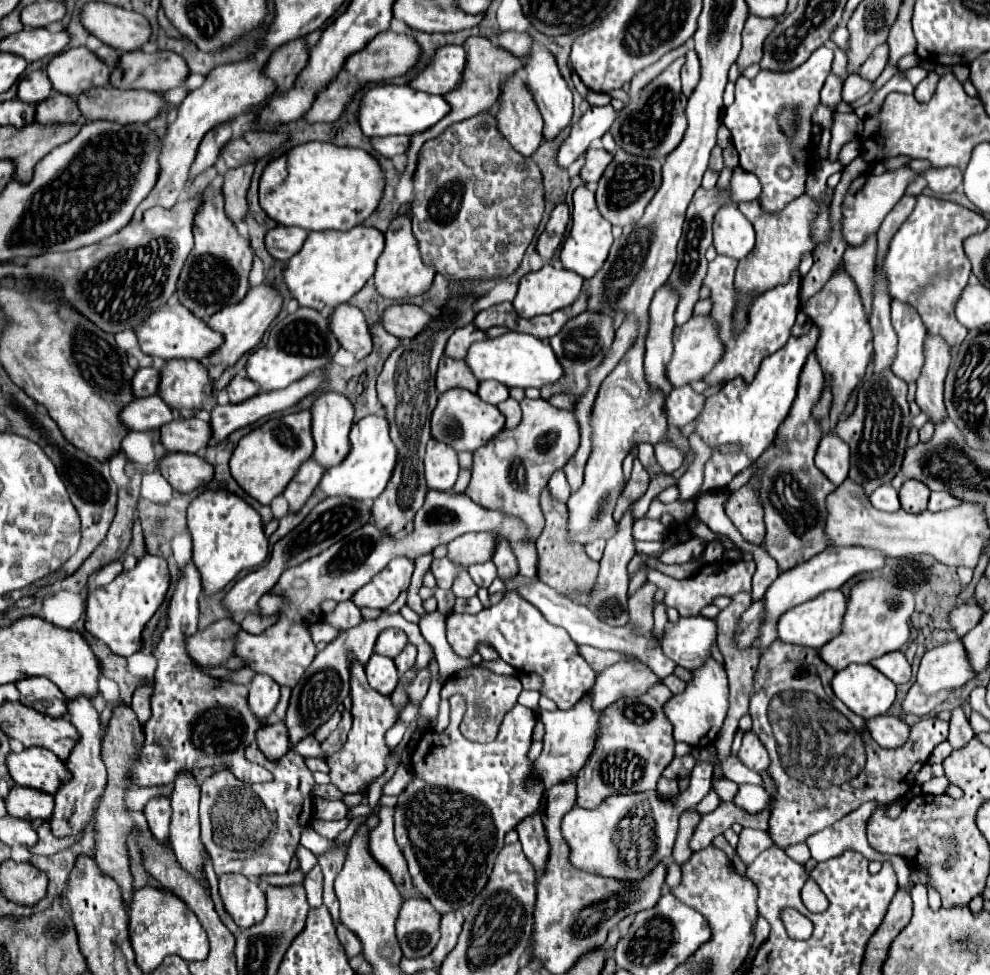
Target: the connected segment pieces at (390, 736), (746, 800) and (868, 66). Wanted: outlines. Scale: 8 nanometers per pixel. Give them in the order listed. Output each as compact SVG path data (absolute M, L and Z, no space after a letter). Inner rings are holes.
M396 723L386 732L386 744L390 748L396 748L402 742L402 736L404 736L404 724Z
M740 784L738 792L734 796L734 804L738 804L740 808L744 808L744 810L754 814L754 812L760 812L762 808L766 808L768 796L766 796L766 790L762 790L760 786Z
M882 44L882 46L878 46L878 48L870 54L870 58L860 66L858 74L860 74L864 80L874 82L874 80L882 74L886 62L888 62L888 48L886 48L886 44Z

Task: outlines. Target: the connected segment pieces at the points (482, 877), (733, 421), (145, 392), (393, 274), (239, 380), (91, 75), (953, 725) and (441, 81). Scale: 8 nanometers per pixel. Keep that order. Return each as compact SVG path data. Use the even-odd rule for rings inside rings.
M452 696L448 728L444 732L436 732L432 728L422 734L410 758L414 776L408 786L398 794L394 814L396 842L408 862L412 884L440 914L464 910L472 904L472 900L482 892L488 876L492 874L492 866L504 846L506 832L516 828L516 824L524 816L538 812L542 798L542 788L528 782L532 762L528 762L526 754L532 744L534 712L524 706L514 706L510 712L506 712L496 740L490 744L478 744L466 740L460 732L460 722L464 714L462 710L462 698Z
M812 326L812 332L806 336L800 336L800 338L792 336L786 348L774 352L774 356L768 356L762 362L758 376L750 384L744 384L742 378L734 378L718 394L706 398L706 404L696 418L698 422L696 432L708 446L712 446L714 454L704 466L704 484L694 498L700 498L710 490L728 486L736 474L750 468L750 464L754 464L772 446L778 426L786 420L792 408L792 402L796 398L796 388L798 388L798 376L808 358L808 352L812 352L816 346L816 340L818 340L818 330L814 326ZM730 442L740 442L744 446L742 452L734 456L720 454L718 446L730 444Z
M140 368L132 378L134 398L154 396L158 392L158 368Z
M402 214L396 216L388 230L386 230L386 248L378 258L376 264L376 274L374 274L374 282L376 288L382 296L386 298L406 298L406 296L416 296L422 294L430 288L432 280L436 276L436 270L432 266L426 266L422 262L420 256L420 248L418 248L418 240L412 234L412 220L410 214Z
M234 376L234 378L230 380L230 384L226 386L226 392L228 392L230 402L238 404L238 402L244 402L246 398L252 398L252 396L258 392L258 386L254 386L250 378Z
M80 46L56 54L48 62L46 74L54 90L74 98L94 86L108 84L110 68L88 48Z
M956 706L952 710L952 718L950 718L950 734L948 734L948 742L952 744L952 748L962 748L968 740L974 738L974 732L970 728L970 722L962 710L962 706Z
M464 46L438 48L430 64L422 72L418 72L418 76L412 78L408 86L414 90L422 90L428 94L440 94L440 96L454 90L454 86L462 78L462 70L466 62L464 54L466 54Z

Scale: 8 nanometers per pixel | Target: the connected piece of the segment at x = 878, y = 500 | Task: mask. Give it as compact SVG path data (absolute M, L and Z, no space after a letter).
M882 484L880 488L876 488L870 496L870 502L880 508L880 510L886 510L886 512L894 512L900 508L900 502L898 502L898 492L892 488L892 484Z

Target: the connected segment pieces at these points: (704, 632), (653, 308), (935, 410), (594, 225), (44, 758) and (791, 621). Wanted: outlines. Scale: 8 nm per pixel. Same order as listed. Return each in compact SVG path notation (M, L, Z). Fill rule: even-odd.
M690 616L690 618L680 618L678 622L670 622L662 634L662 652L674 660L678 666L686 670L694 670L704 664L706 656L710 654L712 642L716 640L716 622L704 616Z
M666 282L656 290L650 304L650 336L646 338L646 376L666 388L666 394L672 390L666 380L666 364L672 356L672 330L674 330L674 310L680 302L678 292Z
M928 334L924 342L924 356L926 362L916 380L916 404L930 416L930 422L936 424L938 420L942 420L942 416L946 416L942 392L944 378L950 368L950 346L946 344L946 340L942 340L942 336Z
M580 186L574 190L574 210L572 210L572 228L562 244L560 250L560 262L566 270L574 270L582 278L590 278L598 272L598 268L604 264L608 250L612 246L612 226L608 220L602 218L602 214L596 208L594 192L590 192L586 186Z
M24 748L22 752L10 752L6 766L16 784L36 788L54 794L62 778L68 780L68 772L58 756L46 748Z
M826 590L816 598L800 604L798 608L792 608L790 612L782 614L782 620L778 622L778 638L790 644L822 648L826 642L830 642L834 636L840 634L844 610L846 610L844 594L840 590Z

